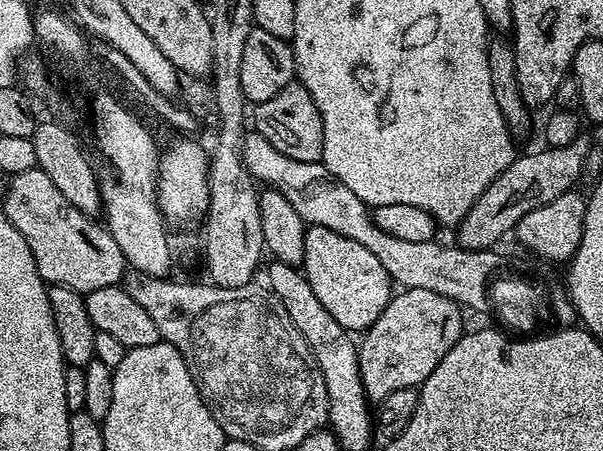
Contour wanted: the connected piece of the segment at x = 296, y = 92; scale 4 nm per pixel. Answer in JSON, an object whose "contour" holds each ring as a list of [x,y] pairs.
{"contour":[[[297,81],[284,85],[276,97],[257,104],[252,111],[252,123],[256,126],[257,134],[263,135],[284,157],[293,157],[295,161],[309,163],[322,162],[324,153],[324,121],[320,121],[320,109],[316,109],[316,101],[312,101],[312,93],[304,89],[304,85]]]}

